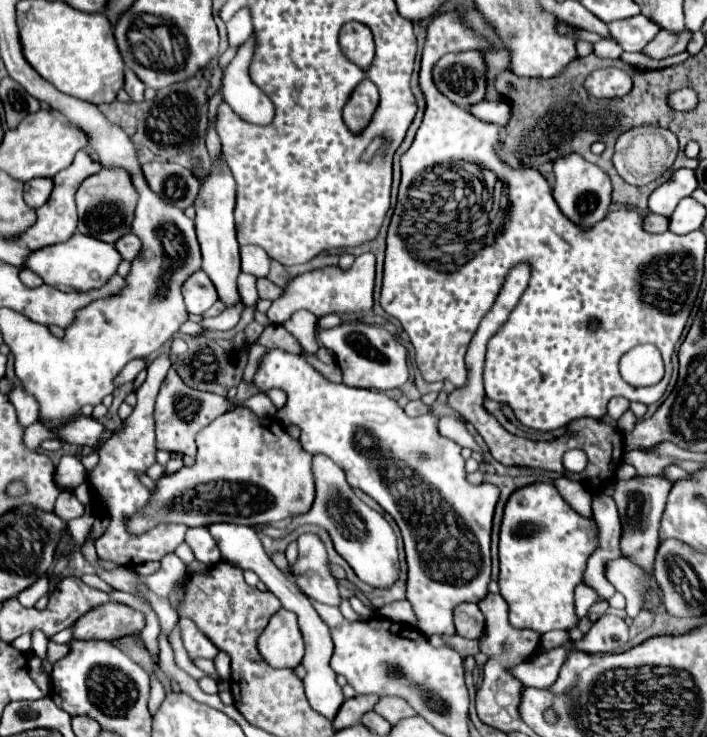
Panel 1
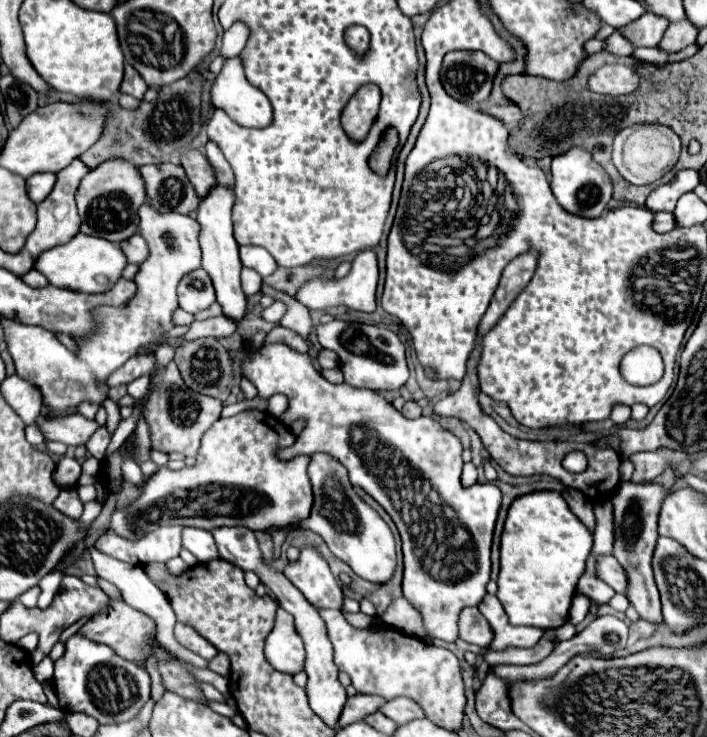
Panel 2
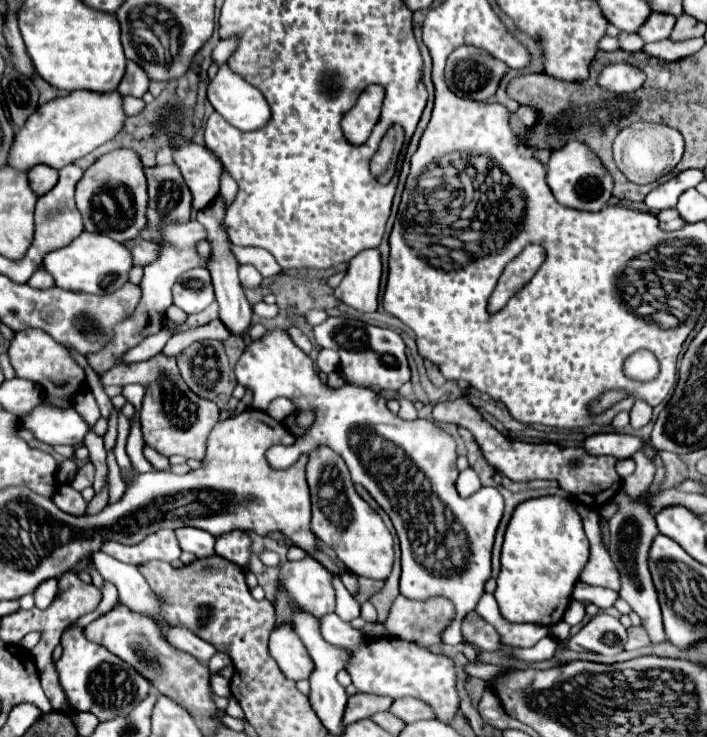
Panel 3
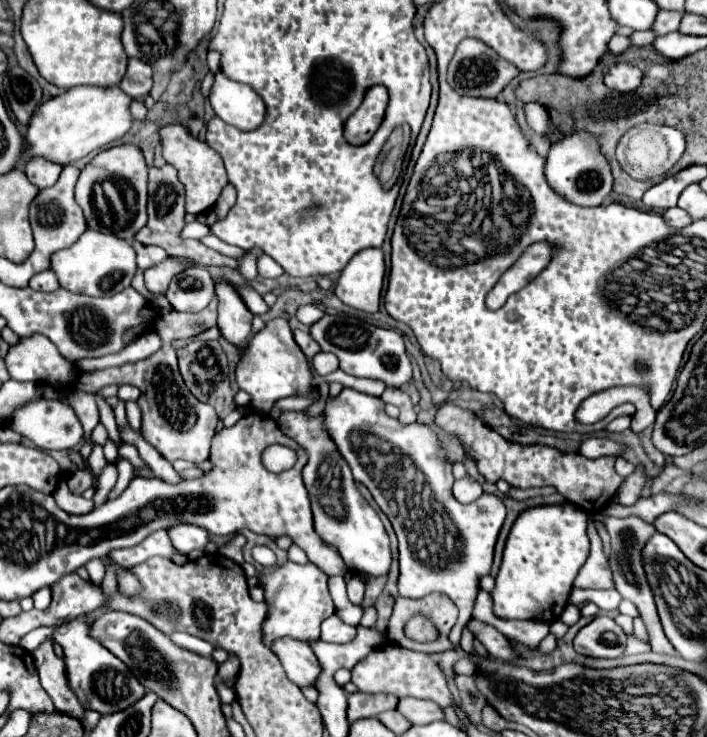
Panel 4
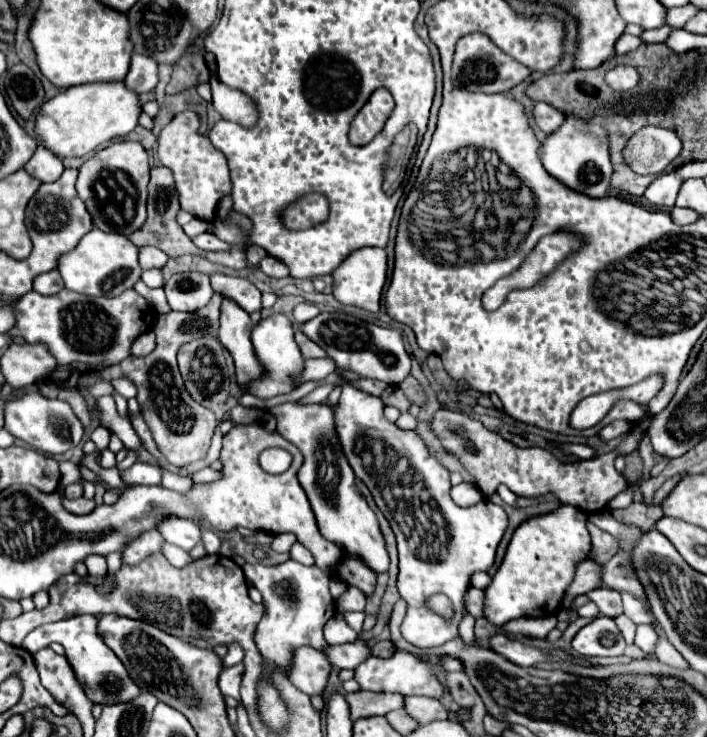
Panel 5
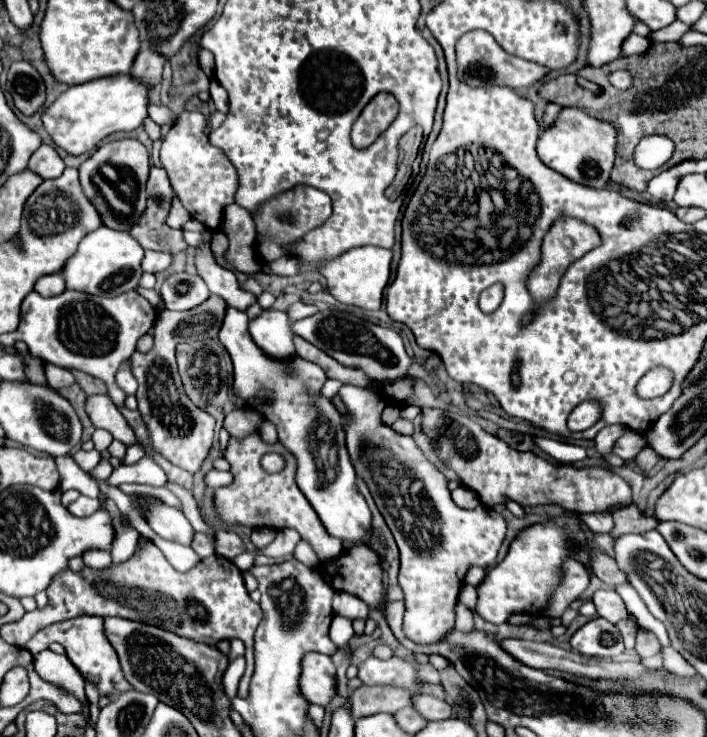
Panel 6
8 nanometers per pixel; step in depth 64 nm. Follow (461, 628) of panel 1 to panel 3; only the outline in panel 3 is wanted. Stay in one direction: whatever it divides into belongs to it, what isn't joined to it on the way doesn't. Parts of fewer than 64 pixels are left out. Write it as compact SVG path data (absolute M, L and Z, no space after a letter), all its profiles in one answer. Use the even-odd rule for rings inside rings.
M474 610L468 612L466 618L462 620L462 636L464 636L464 642L474 644L480 650L488 650L488 652L500 650L500 636Z

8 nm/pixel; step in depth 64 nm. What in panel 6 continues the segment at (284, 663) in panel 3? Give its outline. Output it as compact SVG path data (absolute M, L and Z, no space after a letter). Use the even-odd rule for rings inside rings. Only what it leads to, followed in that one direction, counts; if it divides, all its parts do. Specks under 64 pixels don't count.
M308 652L302 658L300 690L310 704L326 706L334 696L334 664L332 658L320 652Z

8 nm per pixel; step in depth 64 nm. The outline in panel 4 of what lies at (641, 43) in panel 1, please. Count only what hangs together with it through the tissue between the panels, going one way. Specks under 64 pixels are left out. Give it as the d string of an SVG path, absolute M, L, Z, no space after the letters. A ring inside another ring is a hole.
M660 10L650 30L652 30L656 36L664 36L664 34L676 32L682 16L684 16L684 12L666 12L666 10Z

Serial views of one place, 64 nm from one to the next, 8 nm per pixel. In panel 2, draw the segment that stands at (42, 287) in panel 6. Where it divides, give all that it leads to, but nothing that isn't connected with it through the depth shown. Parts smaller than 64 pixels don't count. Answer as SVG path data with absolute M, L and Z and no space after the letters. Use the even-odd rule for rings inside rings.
M36 270L26 272L26 274L22 276L22 280L24 280L28 286L32 286L32 288L42 288L42 286L48 284L48 280L46 280L40 272L36 272Z

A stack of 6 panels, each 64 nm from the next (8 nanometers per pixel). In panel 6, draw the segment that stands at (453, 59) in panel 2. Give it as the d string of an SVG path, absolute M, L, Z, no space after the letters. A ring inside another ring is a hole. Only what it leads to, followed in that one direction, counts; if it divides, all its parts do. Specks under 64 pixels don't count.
M474 30L466 32L458 42L456 42L456 62L458 62L458 78L466 82L472 88L490 88L490 86L506 86L512 90L526 88L530 84L540 82L550 70L544 66L538 66L534 62L522 60L518 56L508 54L502 50L496 40L484 32L484 30Z

